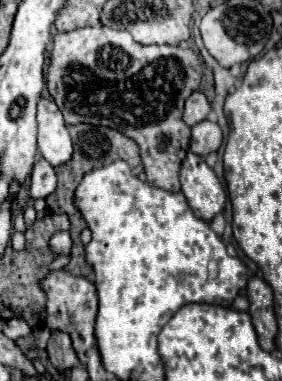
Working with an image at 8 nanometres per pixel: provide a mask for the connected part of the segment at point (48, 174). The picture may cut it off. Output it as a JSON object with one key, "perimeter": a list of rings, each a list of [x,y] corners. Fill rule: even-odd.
{"perimeter":[[[36,159],[34,169],[32,169],[32,185],[30,185],[30,195],[32,199],[46,199],[56,191],[56,173],[54,167],[46,159]]]}

